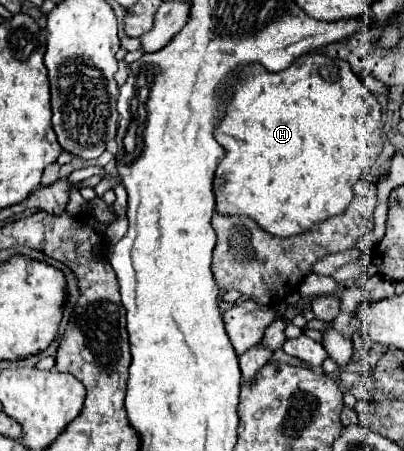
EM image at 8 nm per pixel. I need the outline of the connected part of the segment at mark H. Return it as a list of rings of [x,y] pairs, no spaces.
[[[318,51],[298,57],[288,69],[278,71],[278,73],[270,73],[262,65],[250,65],[250,67],[240,67],[240,71],[236,75],[238,75],[238,79],[232,79],[232,83],[228,85],[232,95],[230,95],[230,101],[226,105],[224,117],[214,127],[214,137],[216,137],[218,143],[222,143],[224,151],[226,151],[224,157],[218,163],[218,169],[216,169],[216,175],[214,175],[214,185],[212,185],[214,195],[216,195],[216,211],[222,213],[222,215],[248,215],[264,231],[268,231],[276,237],[292,237],[296,233],[304,233],[314,223],[320,223],[322,219],[328,219],[332,215],[342,213],[348,207],[350,199],[354,199],[352,187],[374,165],[374,161],[378,159],[378,155],[382,151],[382,131],[380,131],[382,111],[380,111],[380,103],[364,87],[364,83],[360,81],[360,75],[354,73],[352,67],[346,61],[328,57],[328,55],[318,53]]]

